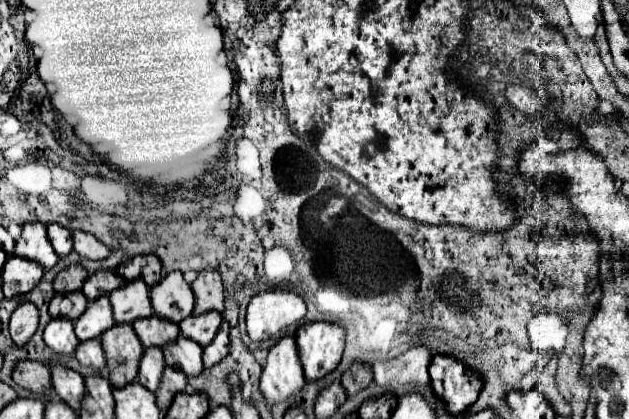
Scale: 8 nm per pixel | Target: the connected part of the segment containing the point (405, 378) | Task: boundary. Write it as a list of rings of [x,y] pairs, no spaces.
[[[428,344],[412,346],[404,354],[386,360],[386,362],[376,362],[374,364],[374,380],[366,388],[364,398],[368,400],[370,396],[382,396],[392,392],[392,384],[396,386],[396,394],[406,394],[410,390],[416,390],[424,394],[428,400],[434,394],[428,378],[428,366],[430,366],[432,354]]]

